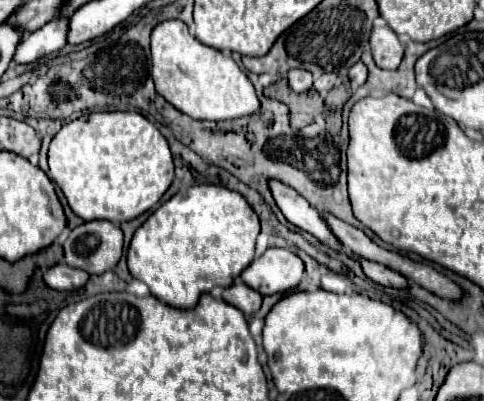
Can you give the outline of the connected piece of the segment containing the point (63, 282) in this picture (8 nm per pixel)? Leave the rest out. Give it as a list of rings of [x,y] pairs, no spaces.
[[[58,263],[44,273],[44,281],[48,283],[48,287],[52,287],[56,291],[72,291],[72,287],[80,289],[88,283],[88,279],[90,279],[90,275],[86,271],[74,269],[66,263]]]

